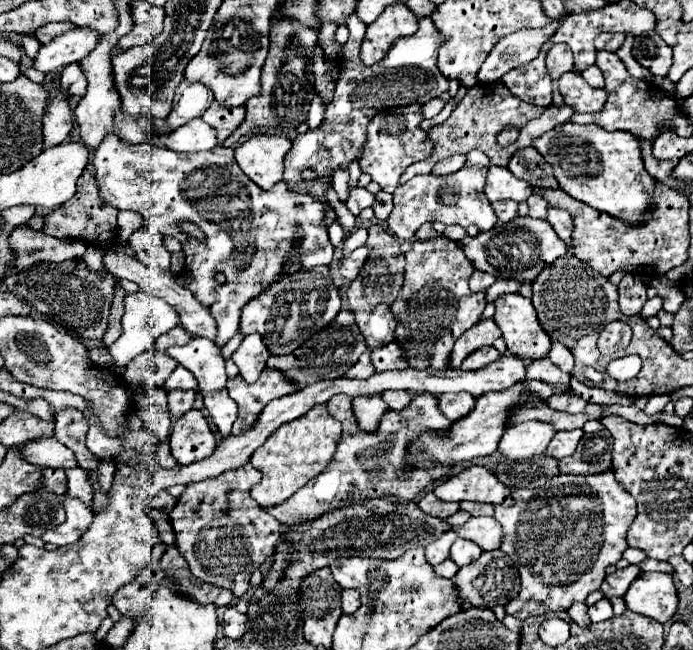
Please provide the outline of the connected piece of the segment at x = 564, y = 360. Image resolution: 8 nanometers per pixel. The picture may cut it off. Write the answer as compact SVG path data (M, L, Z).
M553 343L549 355L547 355L563 373L571 373L573 371L573 355L571 351L567 351L567 347L563 347L561 343Z

